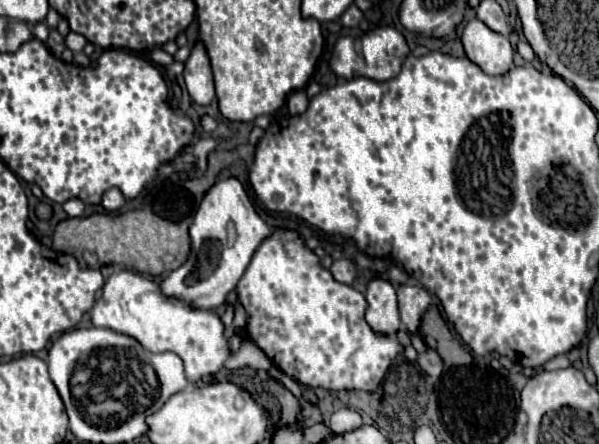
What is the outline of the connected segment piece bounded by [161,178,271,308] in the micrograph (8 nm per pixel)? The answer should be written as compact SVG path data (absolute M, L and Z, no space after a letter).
M229 178L219 180L205 194L189 234L193 242L191 256L181 268L167 274L167 278L161 282L161 290L165 296L187 300L195 308L219 308L227 294L237 288L237 282L247 270L257 246L271 236L271 228L255 212L243 184Z

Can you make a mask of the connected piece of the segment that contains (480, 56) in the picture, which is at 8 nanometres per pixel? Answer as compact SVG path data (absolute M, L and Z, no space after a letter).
M473 18L465 24L461 42L467 58L479 64L489 76L505 74L513 64L513 46L509 38L489 30L479 18Z

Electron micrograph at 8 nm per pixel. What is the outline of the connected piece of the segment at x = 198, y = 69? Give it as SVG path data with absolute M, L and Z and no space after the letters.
M201 42L191 50L189 60L185 62L183 76L185 76L185 84L187 84L187 90L193 102L201 106L209 106L215 100L213 74L211 74L207 52Z

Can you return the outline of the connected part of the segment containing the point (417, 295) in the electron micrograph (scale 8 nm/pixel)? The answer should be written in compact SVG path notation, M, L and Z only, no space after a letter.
M403 284L403 286L397 288L397 298L399 298L401 322L405 324L407 332L419 334L421 318L423 318L425 310L429 308L429 302L431 302L429 292L423 286Z

